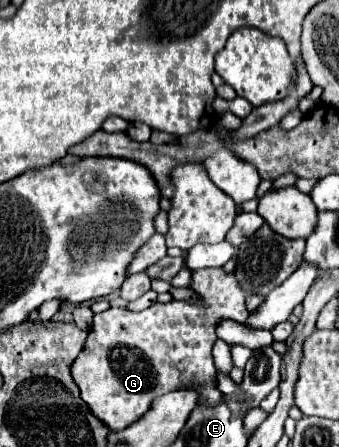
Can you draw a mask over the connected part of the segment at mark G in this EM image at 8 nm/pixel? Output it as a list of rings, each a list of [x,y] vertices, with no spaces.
[[[220,268],[194,272],[192,290],[202,296],[202,304],[172,300],[168,304],[158,302],[142,312],[110,308],[94,316],[86,346],[72,364],[72,376],[90,412],[110,430],[134,424],[150,410],[154,398],[182,388],[196,390],[200,406],[224,404],[212,362],[214,330],[226,318],[246,322],[250,312],[244,306],[242,288],[234,284],[234,276],[224,274]]]

